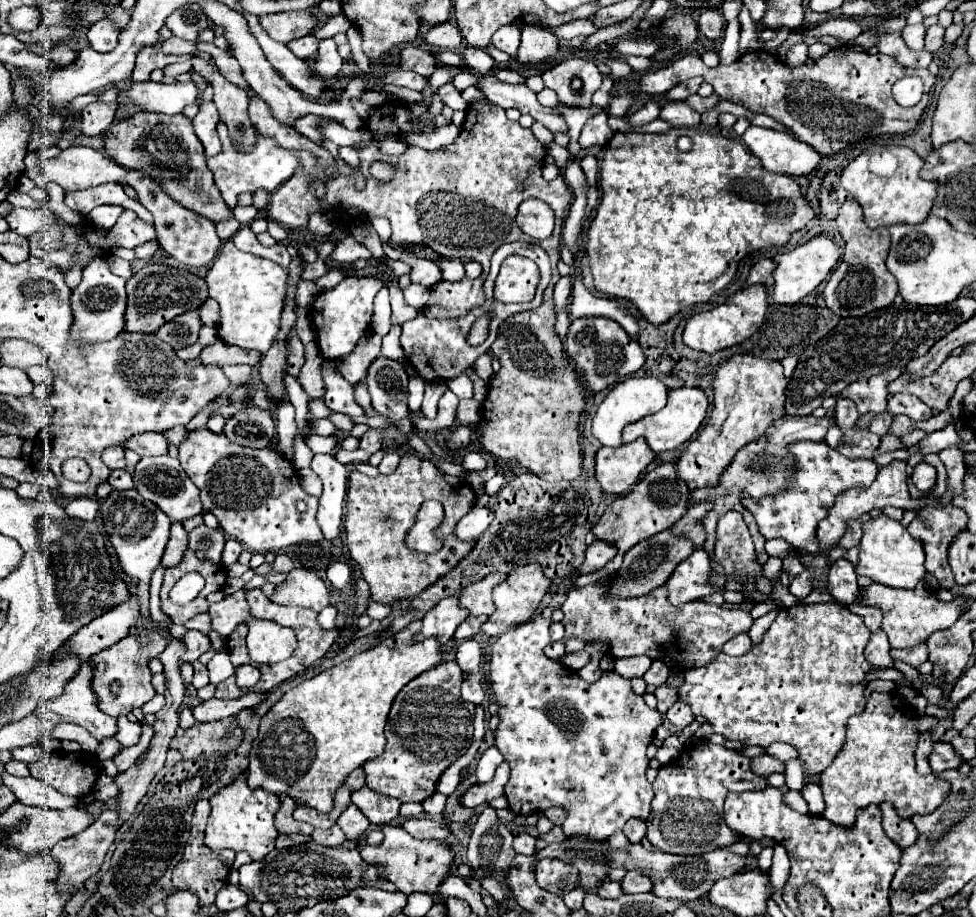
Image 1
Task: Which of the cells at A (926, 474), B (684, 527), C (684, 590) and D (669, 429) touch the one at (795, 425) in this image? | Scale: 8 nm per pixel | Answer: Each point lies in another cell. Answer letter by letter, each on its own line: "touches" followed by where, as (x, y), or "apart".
A: apart
B: touches (703, 517)
C: touches (707, 551)
D: apart

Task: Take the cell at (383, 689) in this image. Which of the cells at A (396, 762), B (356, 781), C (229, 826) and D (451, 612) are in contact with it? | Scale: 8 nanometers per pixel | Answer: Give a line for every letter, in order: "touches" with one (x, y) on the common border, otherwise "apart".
A: touches (391, 708)
B: touches (352, 771)
C: touches (258, 787)
D: touches (428, 637)

